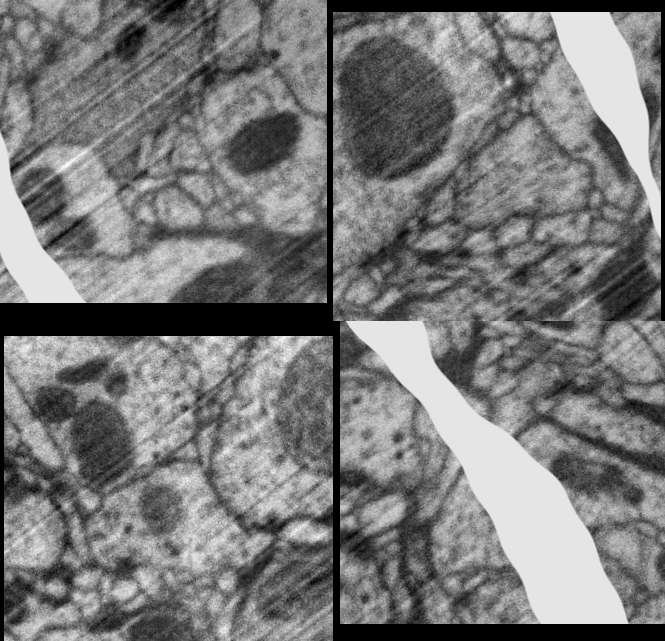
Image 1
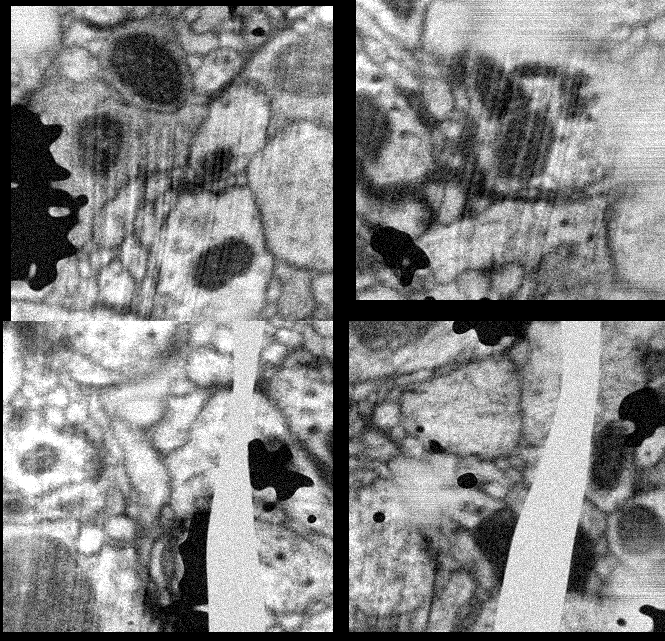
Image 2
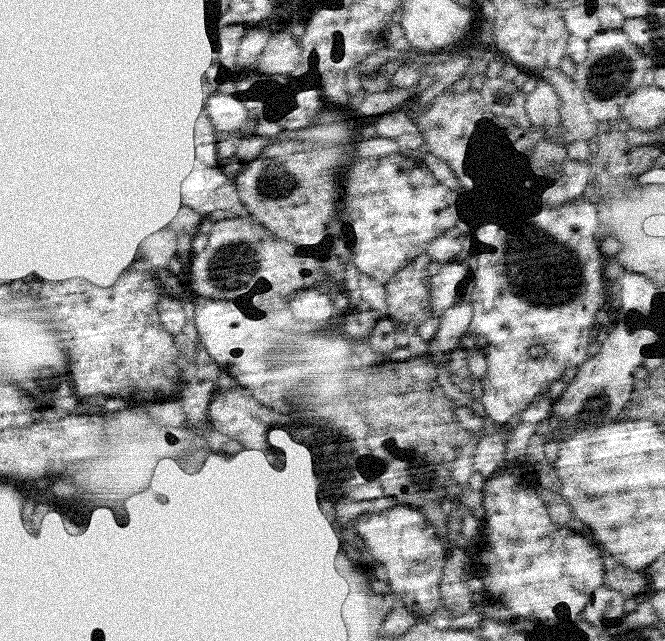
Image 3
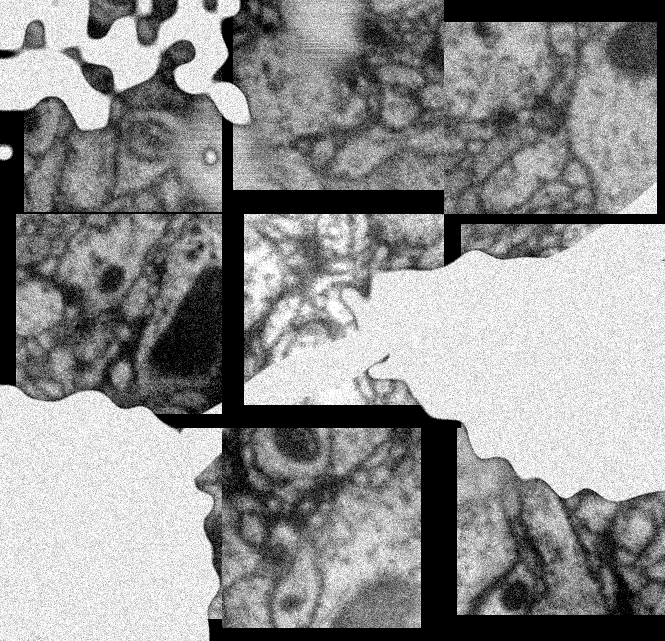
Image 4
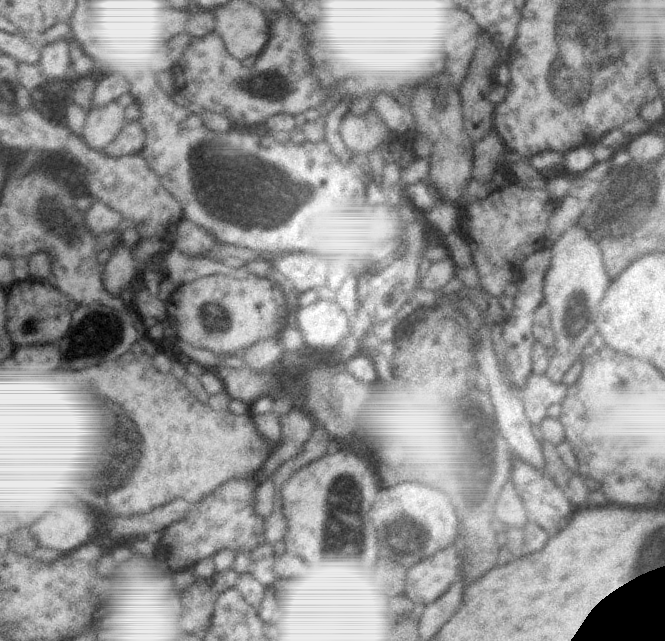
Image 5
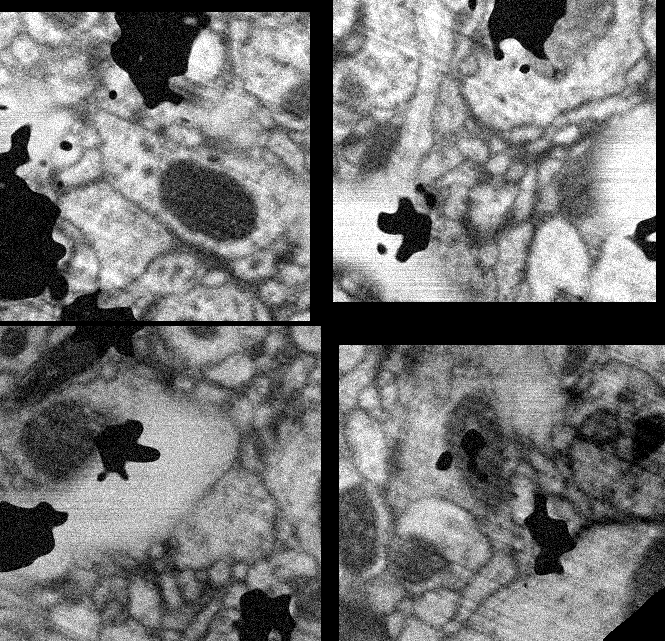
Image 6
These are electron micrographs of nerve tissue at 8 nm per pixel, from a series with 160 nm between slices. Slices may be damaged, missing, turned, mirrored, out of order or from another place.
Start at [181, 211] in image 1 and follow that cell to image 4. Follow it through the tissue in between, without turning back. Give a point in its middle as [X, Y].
[510, 186]

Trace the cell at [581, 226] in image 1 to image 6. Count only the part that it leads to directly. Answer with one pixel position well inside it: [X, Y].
[289, 563]

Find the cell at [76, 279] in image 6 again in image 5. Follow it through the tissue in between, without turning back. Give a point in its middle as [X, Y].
[120, 271]

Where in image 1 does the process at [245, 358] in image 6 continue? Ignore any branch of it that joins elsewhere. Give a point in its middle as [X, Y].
[519, 54]

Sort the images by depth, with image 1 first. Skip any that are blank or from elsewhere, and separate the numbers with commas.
1, 2, 6, 5, 4, 3

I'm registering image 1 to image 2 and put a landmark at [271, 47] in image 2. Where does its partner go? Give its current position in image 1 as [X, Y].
[265, 582]

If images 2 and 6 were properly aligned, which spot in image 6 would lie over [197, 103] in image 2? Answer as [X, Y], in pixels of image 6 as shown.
[510, 285]

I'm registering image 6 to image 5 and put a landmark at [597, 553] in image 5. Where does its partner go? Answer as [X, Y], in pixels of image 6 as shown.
[614, 563]

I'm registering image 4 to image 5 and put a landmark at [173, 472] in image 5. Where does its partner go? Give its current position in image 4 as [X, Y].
[473, 520]

